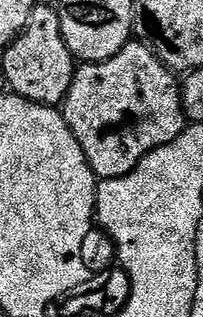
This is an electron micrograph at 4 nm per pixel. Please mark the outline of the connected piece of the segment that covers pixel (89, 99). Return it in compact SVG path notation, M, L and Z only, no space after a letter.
M129 40L110 60L81 65L72 77L70 92L64 97L62 113L70 132L74 132L78 144L82 144L90 168L100 180L126 176L146 155L154 152L154 148L170 144L186 125L177 75L164 66L150 48L135 40Z

